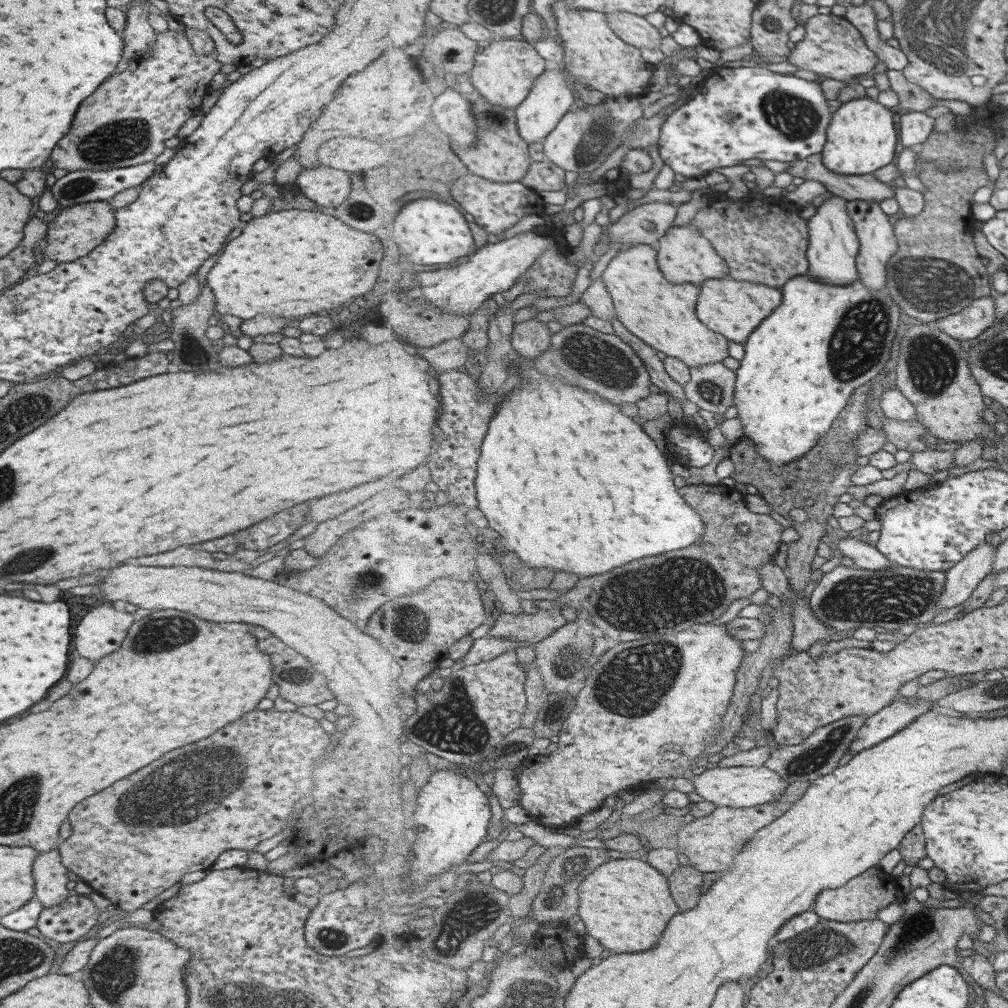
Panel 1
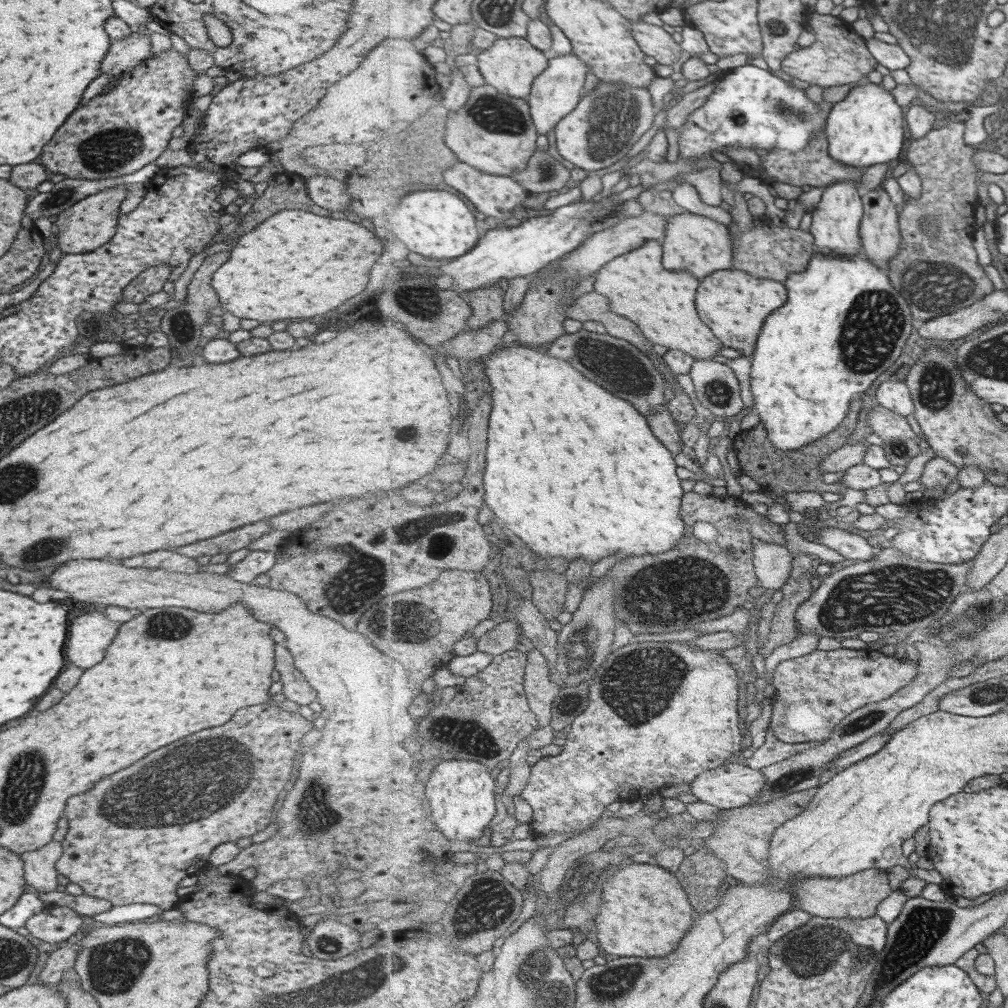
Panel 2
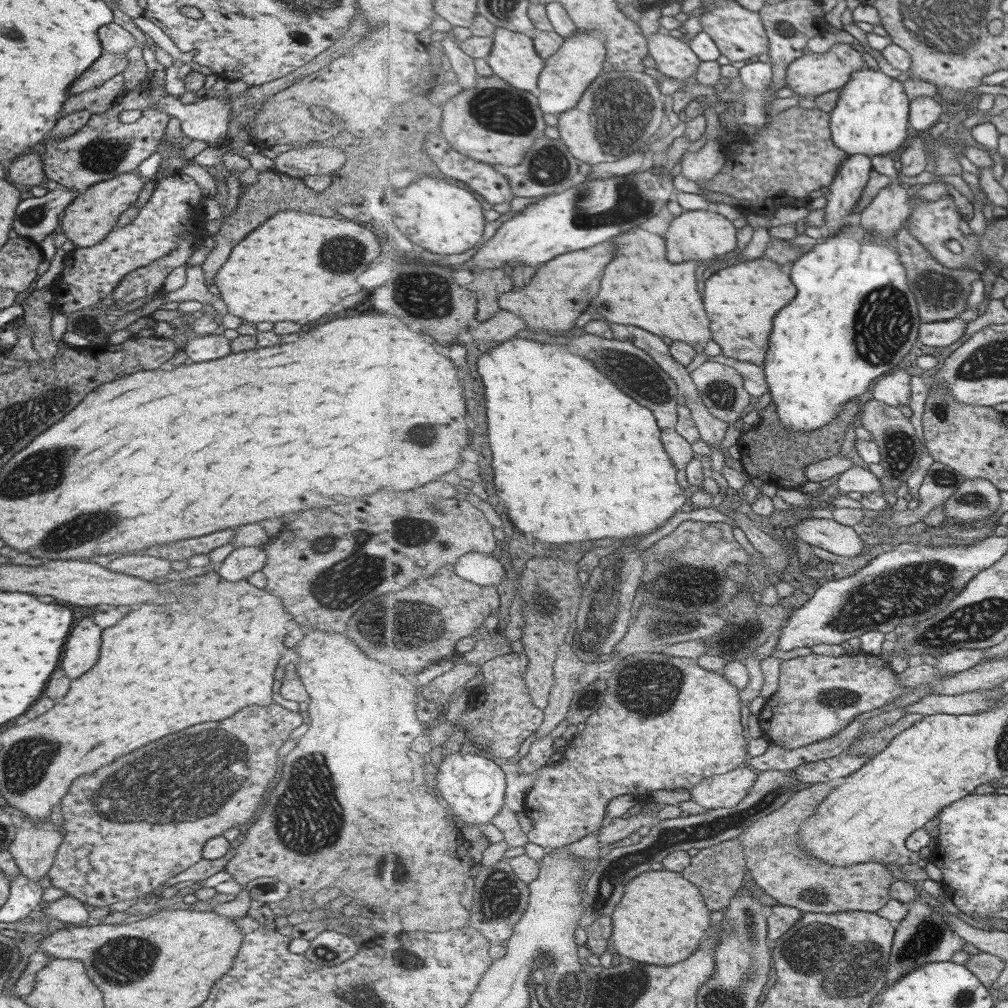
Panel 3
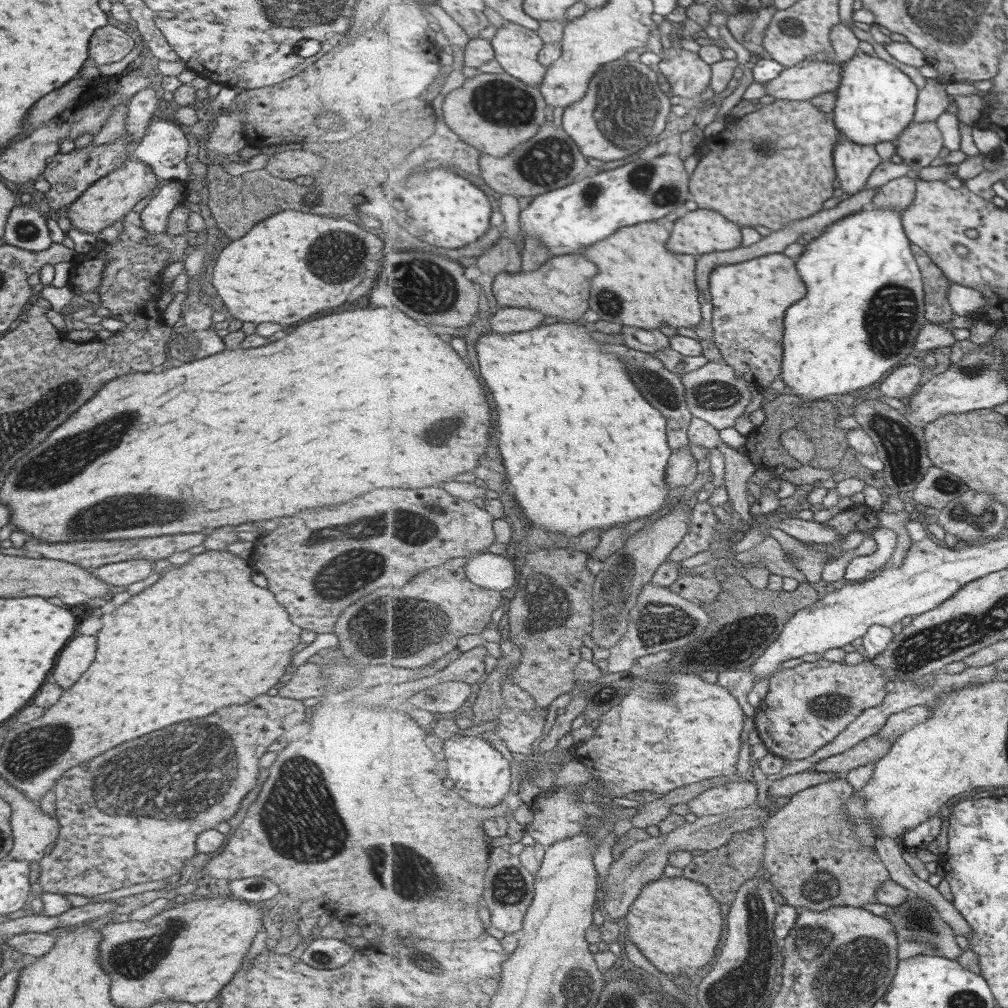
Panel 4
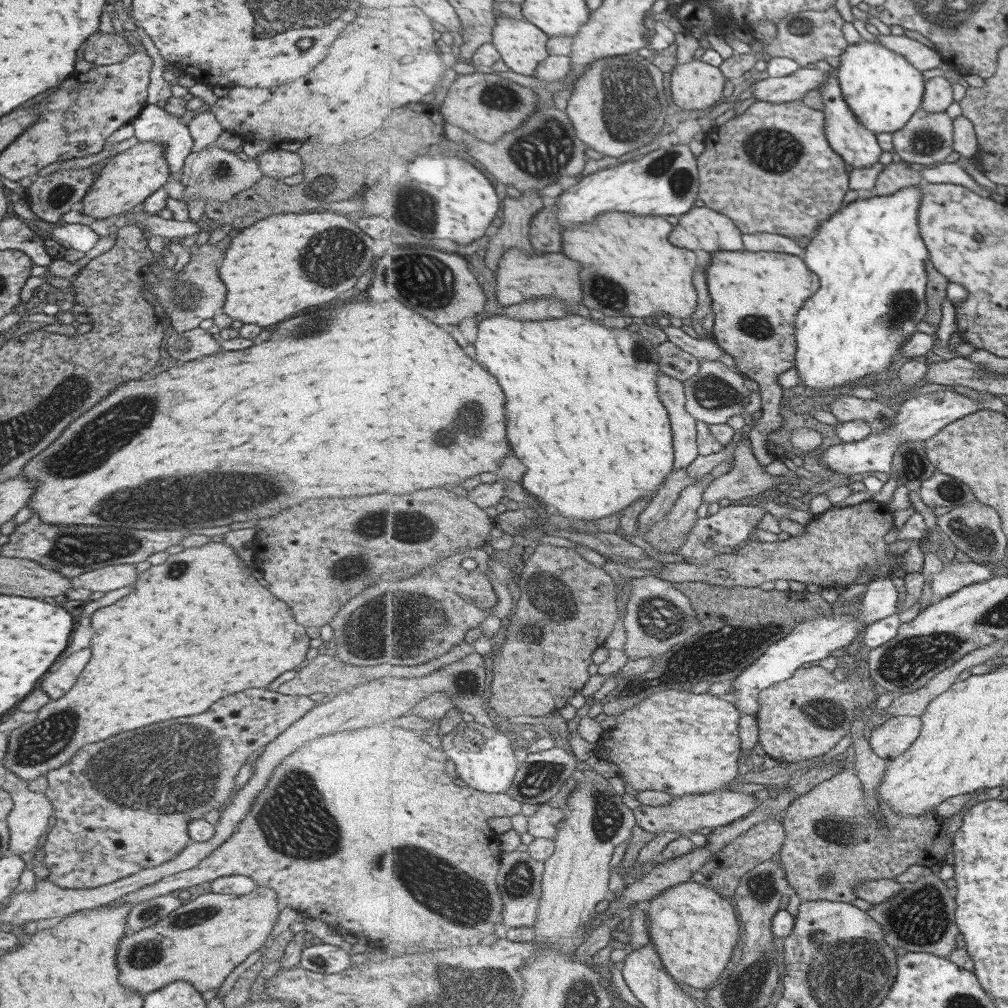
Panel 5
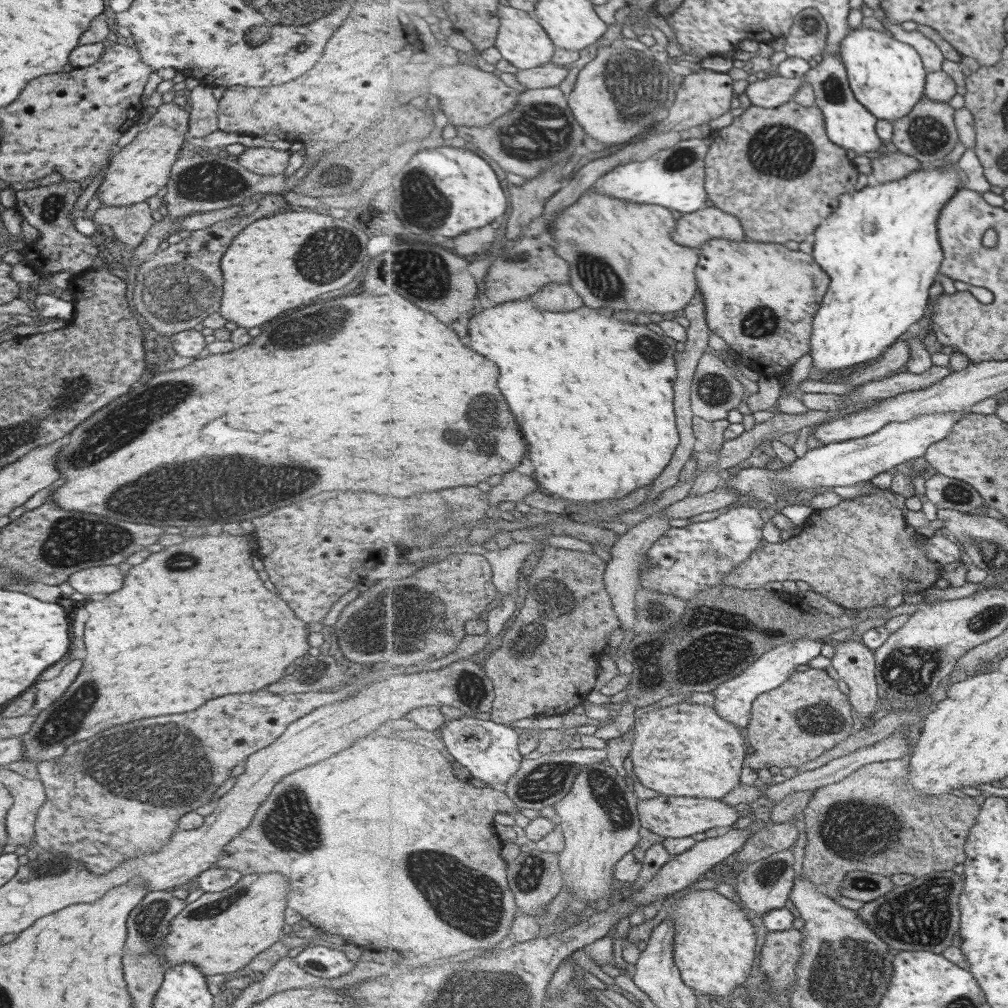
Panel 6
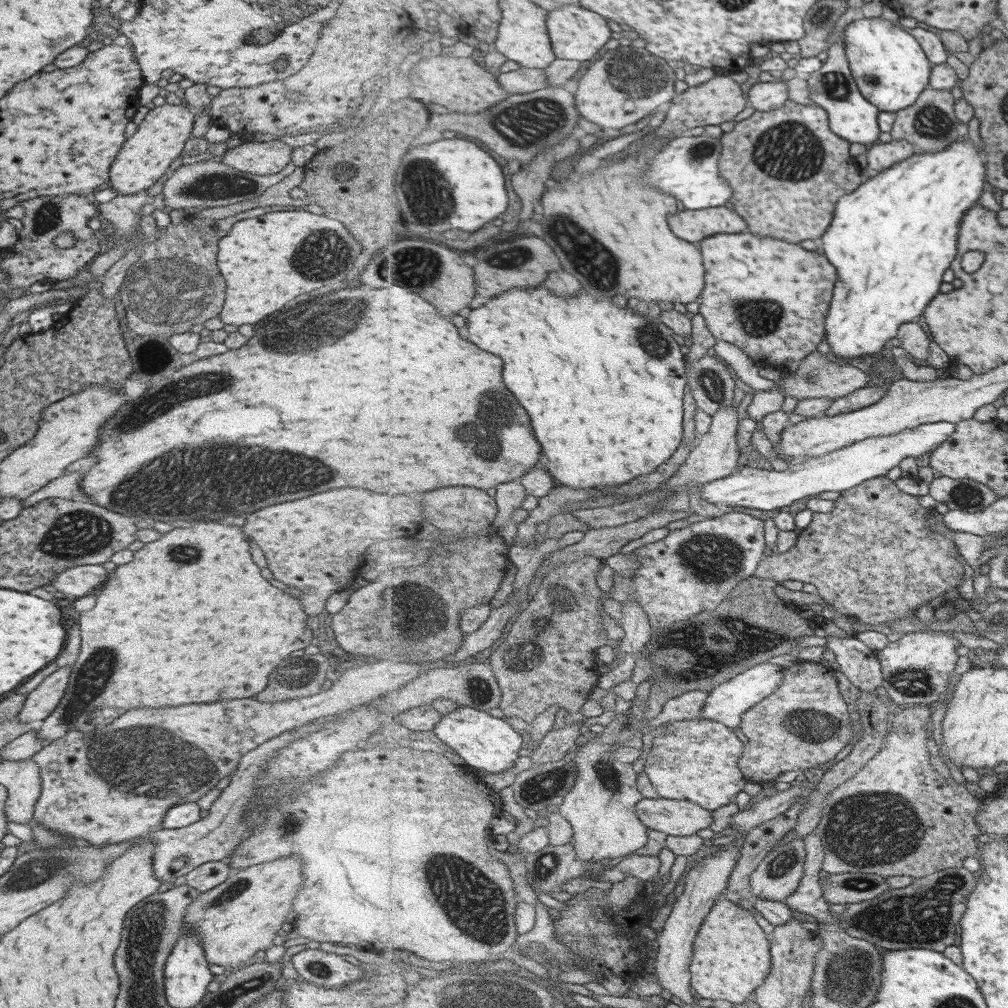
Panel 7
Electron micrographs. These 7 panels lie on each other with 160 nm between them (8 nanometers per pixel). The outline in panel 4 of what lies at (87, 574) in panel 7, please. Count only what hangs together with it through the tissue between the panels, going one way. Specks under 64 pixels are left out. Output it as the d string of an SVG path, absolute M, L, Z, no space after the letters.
M147 559L127 560L103 565L90 570L90 573L101 582L110 586L124 586L145 580L151 573L151 563Z

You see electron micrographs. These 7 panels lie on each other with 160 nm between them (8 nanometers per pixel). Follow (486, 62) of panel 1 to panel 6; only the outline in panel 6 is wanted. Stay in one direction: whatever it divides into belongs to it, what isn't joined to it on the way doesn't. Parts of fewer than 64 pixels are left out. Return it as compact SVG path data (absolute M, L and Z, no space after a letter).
M501 5L501 30L498 33L496 47L504 58L518 70L540 67L552 62L557 48L544 26L530 12L523 9Z

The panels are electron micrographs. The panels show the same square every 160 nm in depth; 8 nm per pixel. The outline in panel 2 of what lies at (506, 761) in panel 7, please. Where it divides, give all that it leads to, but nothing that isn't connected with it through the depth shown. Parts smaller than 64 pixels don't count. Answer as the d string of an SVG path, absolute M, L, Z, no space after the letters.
M445 760L438 766L426 785L427 798L435 808L435 824L439 826L437 830L450 842L473 842L481 838L485 828L489 828L496 817L495 814L499 813L495 804L495 778L487 766L477 760Z

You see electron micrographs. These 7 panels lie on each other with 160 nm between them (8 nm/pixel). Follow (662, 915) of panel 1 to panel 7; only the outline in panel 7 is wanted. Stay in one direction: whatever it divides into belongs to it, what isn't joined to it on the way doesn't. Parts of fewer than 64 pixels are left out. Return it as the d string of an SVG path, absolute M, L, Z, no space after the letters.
M720 897L713 907L694 947L692 987L703 999L727 1000L750 1007L749 996L772 974L772 944L767 934L749 909L727 898Z

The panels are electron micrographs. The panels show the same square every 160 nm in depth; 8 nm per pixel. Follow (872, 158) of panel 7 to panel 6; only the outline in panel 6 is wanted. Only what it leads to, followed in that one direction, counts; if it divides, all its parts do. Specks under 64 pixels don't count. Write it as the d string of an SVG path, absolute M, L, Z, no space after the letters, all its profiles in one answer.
M881 151L881 156L872 160L873 175L879 183L901 180L909 173L920 170L921 161L915 156L896 151Z

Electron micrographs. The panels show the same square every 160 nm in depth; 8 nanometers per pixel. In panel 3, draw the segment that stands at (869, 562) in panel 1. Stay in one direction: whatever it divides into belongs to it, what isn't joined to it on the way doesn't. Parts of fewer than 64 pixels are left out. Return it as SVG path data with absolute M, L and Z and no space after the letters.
M834 519L802 520L794 530L797 539L844 557L860 557L868 548L863 546L861 536L851 526L840 524Z

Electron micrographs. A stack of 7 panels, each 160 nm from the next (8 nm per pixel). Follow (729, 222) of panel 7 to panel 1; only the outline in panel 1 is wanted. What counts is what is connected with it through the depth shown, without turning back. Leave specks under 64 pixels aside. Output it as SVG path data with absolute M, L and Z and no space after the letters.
M693 225L671 226L667 234L658 241L658 264L664 276L671 284L703 284L709 280L725 280L731 276L728 261L713 248L711 240L707 240L699 227Z

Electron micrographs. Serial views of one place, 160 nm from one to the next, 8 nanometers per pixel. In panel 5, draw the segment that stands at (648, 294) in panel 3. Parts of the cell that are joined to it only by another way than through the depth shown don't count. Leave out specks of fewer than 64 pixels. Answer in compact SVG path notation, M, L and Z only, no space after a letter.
M611 211L596 216L594 221L575 225L562 233L563 253L572 260L581 262L583 282L583 305L589 310L601 310L607 316L631 316L647 318L664 312L675 319L691 318L697 310L698 292L693 286L693 274L697 268L697 254L687 248L673 246L669 236L674 226L664 216L634 215Z

